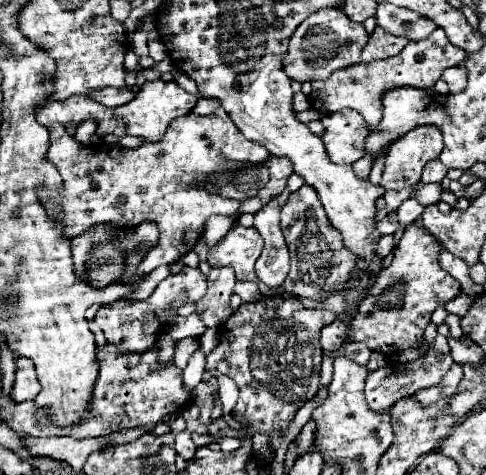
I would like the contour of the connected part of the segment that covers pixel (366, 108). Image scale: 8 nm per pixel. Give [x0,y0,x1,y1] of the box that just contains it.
[310,28,466,128]

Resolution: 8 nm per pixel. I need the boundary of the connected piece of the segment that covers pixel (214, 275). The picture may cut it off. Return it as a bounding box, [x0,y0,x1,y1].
[196,266,236,328]

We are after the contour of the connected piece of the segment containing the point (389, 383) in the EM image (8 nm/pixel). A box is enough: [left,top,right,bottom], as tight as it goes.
[366,334,454,412]

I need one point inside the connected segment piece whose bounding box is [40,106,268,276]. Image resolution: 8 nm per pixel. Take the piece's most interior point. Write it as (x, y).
(123, 187)

